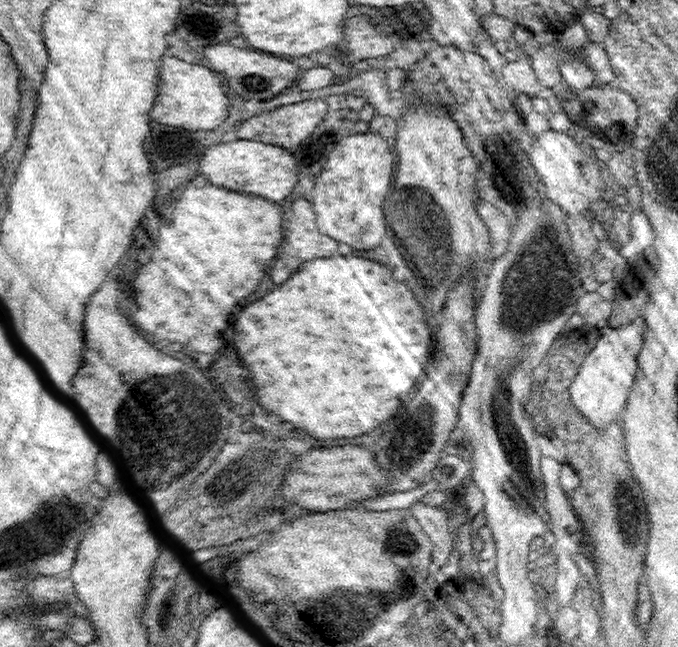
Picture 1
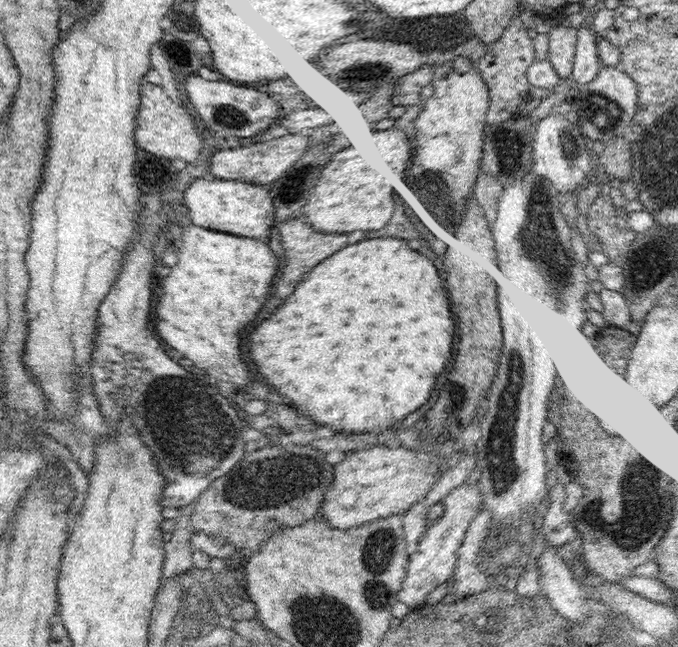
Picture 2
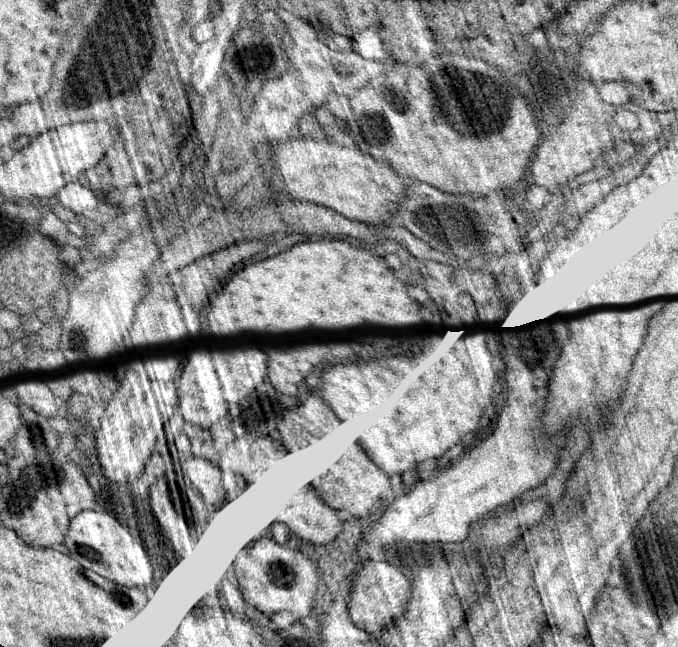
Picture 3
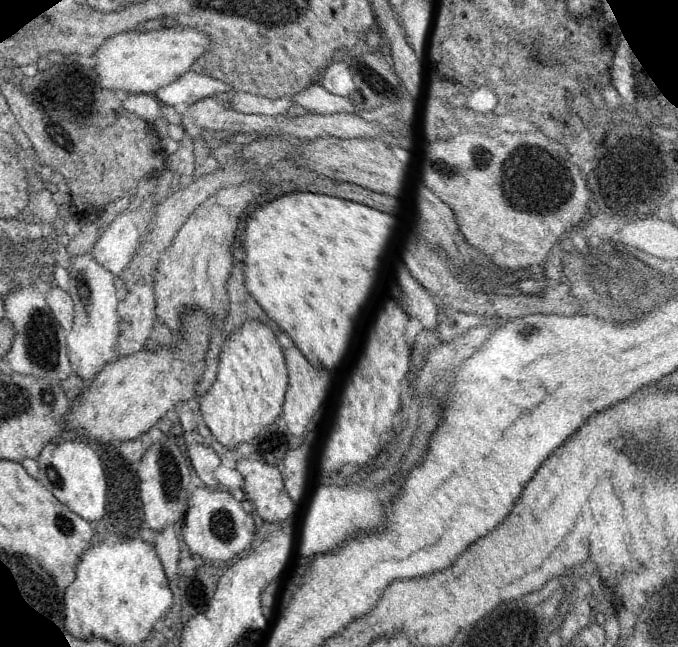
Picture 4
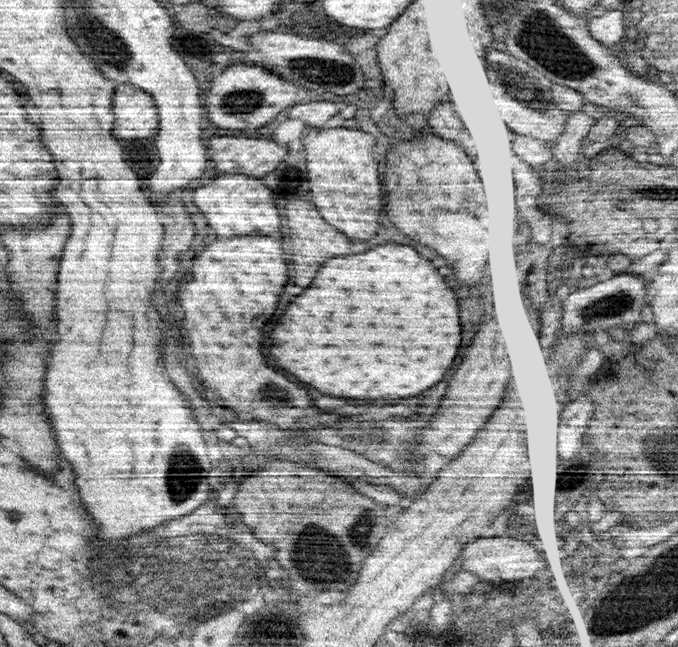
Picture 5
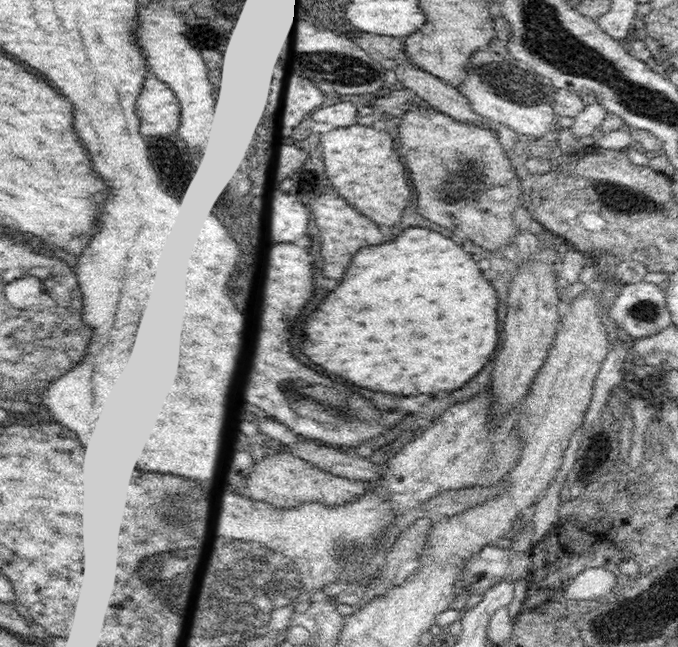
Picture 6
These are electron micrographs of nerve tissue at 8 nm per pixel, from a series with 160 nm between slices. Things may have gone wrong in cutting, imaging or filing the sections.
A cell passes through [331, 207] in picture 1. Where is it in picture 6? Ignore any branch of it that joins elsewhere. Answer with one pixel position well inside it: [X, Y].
[360, 161]

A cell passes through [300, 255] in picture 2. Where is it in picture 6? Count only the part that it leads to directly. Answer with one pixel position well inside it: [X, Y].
[344, 232]

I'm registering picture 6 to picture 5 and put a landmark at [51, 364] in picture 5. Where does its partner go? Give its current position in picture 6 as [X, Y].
[63, 355]

